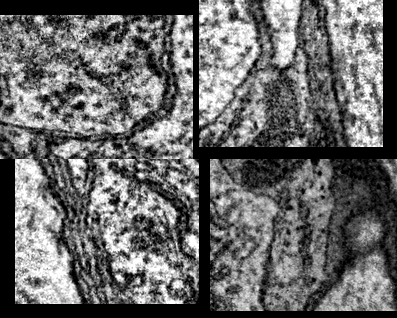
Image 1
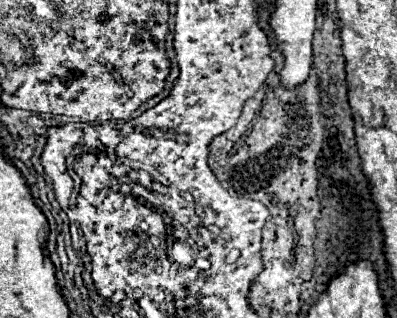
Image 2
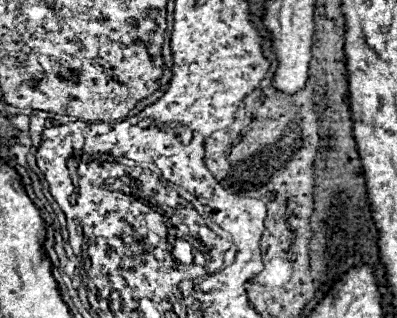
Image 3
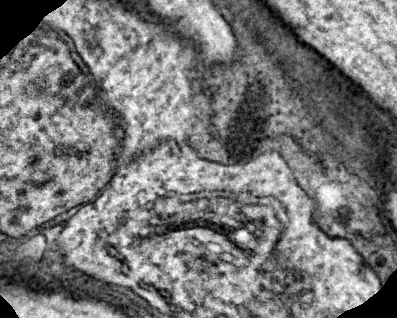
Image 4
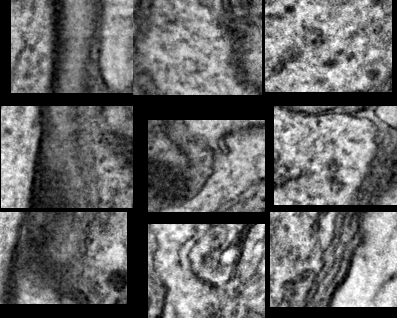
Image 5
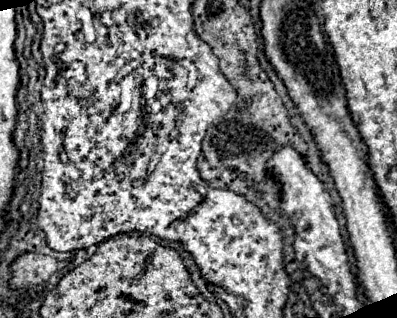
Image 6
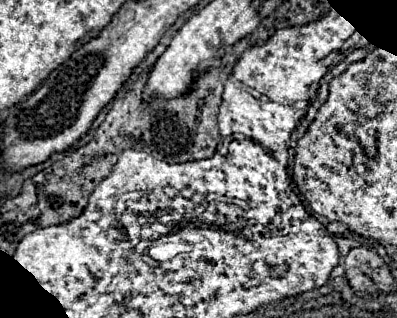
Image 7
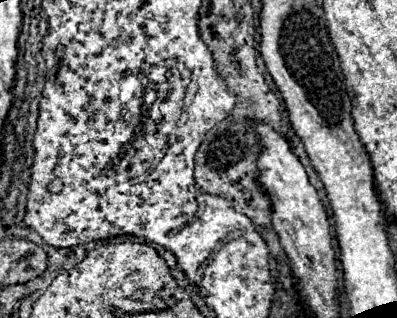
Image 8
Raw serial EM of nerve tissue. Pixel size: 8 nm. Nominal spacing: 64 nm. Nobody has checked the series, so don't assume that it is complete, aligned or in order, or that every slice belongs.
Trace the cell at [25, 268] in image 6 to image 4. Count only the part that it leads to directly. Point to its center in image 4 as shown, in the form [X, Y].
[35, 249]

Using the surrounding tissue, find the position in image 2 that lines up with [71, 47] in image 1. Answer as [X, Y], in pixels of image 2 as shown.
[77, 32]

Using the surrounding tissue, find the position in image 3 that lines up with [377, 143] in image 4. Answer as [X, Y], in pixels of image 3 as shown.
[346, 261]

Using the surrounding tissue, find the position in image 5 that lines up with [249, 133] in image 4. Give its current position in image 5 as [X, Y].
[157, 186]

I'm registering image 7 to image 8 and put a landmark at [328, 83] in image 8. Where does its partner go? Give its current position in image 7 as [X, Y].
[71, 75]

